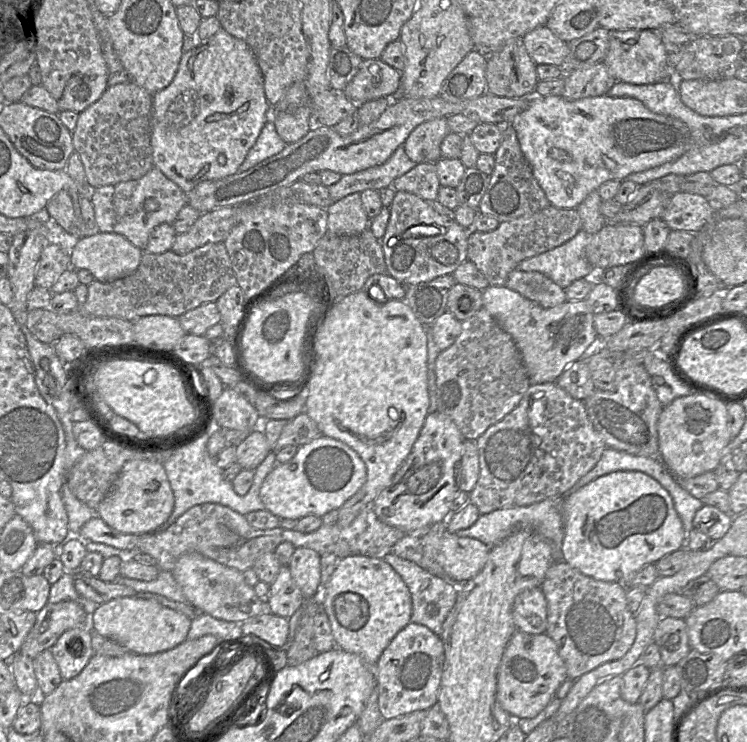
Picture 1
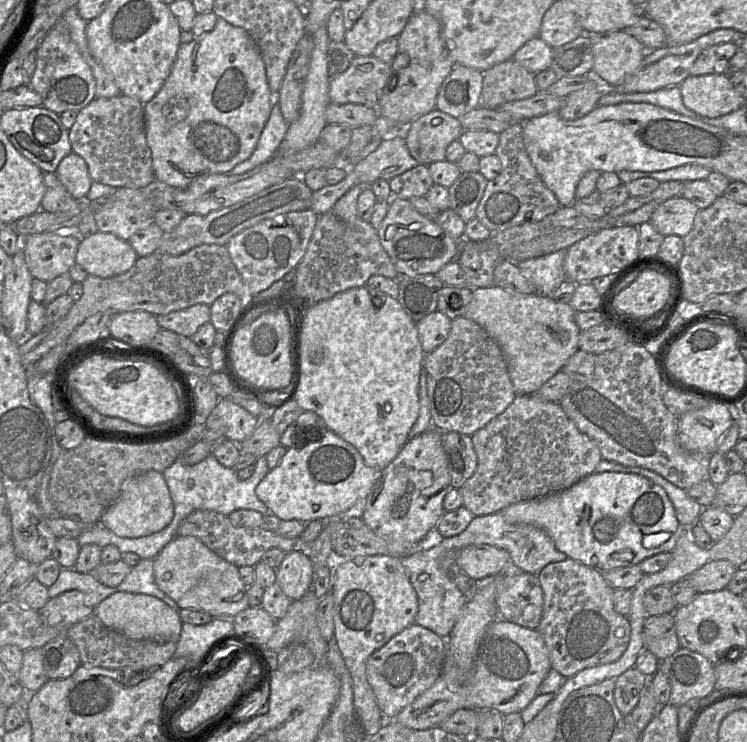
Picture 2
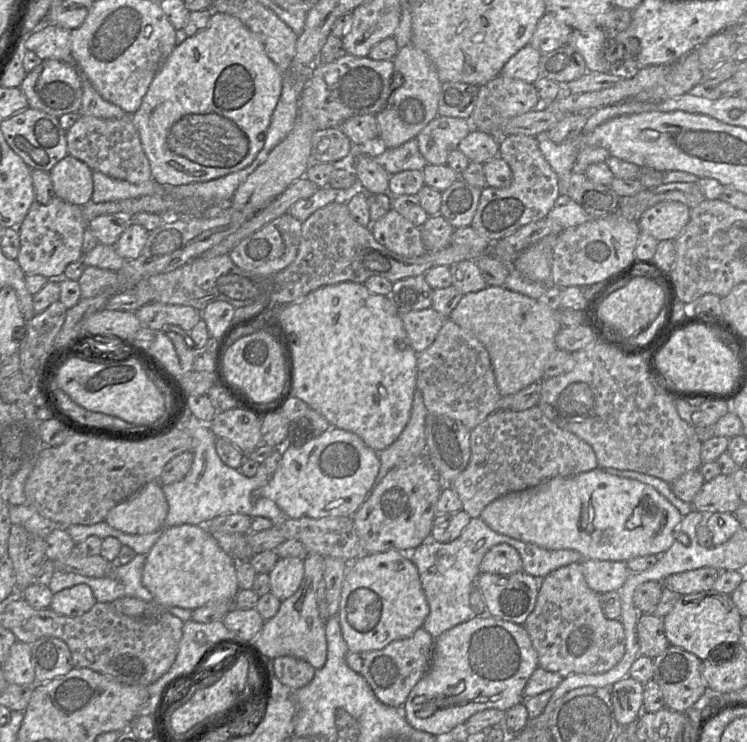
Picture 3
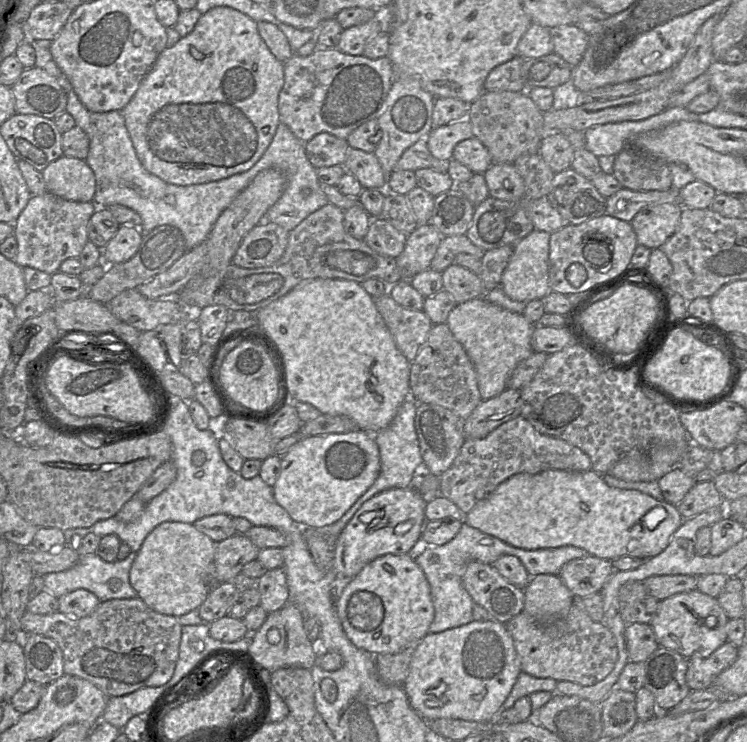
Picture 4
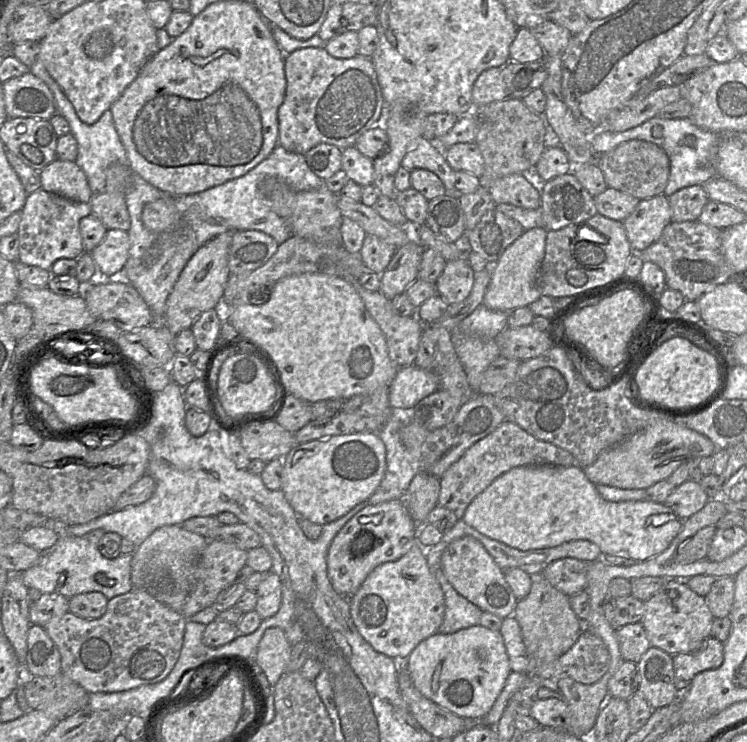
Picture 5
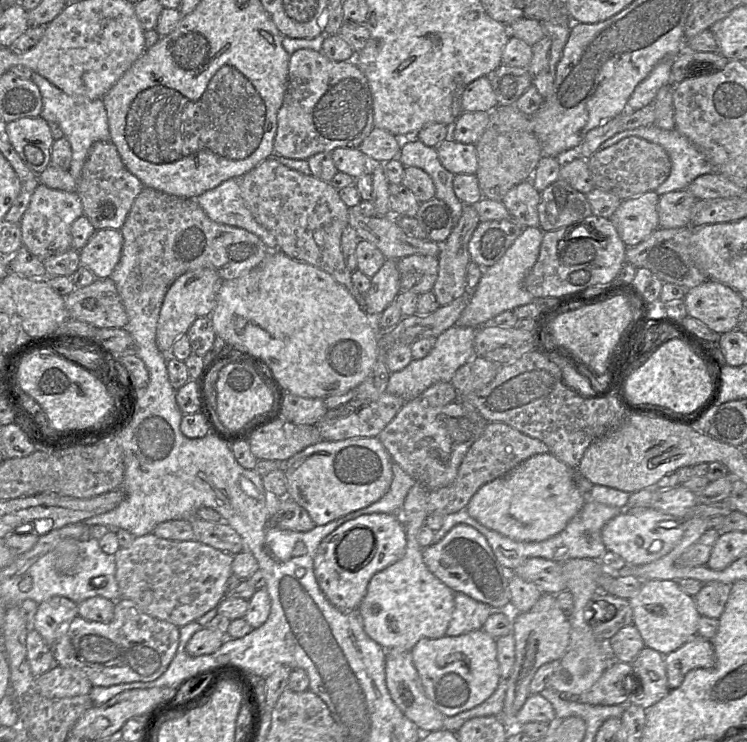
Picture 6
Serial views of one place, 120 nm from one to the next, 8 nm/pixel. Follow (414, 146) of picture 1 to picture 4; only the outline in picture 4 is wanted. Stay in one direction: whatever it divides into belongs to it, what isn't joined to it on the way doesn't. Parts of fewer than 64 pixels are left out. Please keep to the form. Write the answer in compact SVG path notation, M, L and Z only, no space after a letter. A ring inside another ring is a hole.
M465 118L433 128L427 136L427 147L435 158L448 162L452 159L455 146L472 137L472 124Z

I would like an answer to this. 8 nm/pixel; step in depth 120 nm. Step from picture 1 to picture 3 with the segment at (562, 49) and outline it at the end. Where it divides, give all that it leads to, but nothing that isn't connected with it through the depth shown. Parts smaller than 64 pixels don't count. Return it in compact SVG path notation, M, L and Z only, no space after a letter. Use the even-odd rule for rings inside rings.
M526 45L508 60L500 75L534 84L540 77L539 61L541 55L538 50Z

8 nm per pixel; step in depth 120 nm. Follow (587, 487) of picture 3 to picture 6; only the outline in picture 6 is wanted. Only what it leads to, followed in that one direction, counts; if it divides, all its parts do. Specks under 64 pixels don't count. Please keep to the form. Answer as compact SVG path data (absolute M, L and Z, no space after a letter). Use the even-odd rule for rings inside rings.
M551 453L533 455L505 475L481 486L466 510L483 526L512 540L546 540L561 532L587 500L576 486L575 471ZM648 508L637 513L622 511L609 520L602 528L601 536L608 551L622 557L629 565L645 565L665 555L681 541L685 526L674 516Z

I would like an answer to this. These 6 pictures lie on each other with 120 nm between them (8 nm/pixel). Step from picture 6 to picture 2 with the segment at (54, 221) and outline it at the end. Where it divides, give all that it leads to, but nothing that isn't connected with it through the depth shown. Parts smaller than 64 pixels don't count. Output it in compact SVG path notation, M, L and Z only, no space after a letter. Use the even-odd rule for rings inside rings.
M60 229L22 239L22 250L33 278L49 283L60 275L68 274L76 264L80 239L69 231L71 229Z

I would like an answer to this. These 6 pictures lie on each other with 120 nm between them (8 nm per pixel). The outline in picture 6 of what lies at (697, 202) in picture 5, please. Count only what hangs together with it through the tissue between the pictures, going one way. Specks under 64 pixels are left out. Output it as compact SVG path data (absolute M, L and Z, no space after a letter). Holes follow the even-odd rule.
M687 189L661 195L657 205L659 228L690 226L691 211L697 199Z

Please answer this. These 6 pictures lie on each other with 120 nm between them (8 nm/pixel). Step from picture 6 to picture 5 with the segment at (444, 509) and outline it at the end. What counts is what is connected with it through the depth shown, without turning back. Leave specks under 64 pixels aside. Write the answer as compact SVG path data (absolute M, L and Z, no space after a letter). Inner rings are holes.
M504 420L494 431L470 446L440 477L437 505L451 510L461 519L470 502L497 477L508 470L526 465L576 465L568 451L527 433L517 424Z

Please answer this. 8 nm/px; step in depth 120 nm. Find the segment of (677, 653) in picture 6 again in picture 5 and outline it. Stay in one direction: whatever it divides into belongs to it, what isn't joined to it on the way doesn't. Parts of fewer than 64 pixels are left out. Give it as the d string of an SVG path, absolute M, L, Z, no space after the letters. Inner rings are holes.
M710 637L705 647L697 652L674 655L676 688L683 692L698 673L719 668L723 660L724 643L714 637Z

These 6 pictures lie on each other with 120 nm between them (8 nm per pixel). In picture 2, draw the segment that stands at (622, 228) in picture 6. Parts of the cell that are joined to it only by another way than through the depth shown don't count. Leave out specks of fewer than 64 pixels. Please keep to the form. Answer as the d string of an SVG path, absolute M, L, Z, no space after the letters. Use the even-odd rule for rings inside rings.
M682 196L663 202L652 214L650 222L663 236L684 238L692 229L699 208Z

